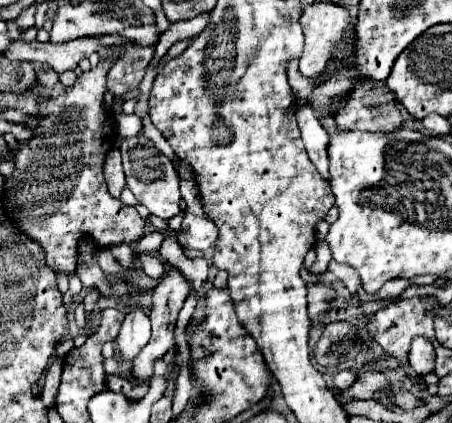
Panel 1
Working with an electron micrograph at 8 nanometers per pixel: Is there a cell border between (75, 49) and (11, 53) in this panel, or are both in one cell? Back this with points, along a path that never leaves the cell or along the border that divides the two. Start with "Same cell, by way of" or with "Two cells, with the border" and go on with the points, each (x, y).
Same cell, by way of (43, 55)

